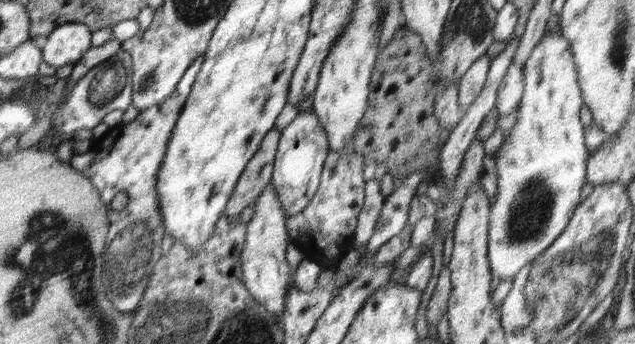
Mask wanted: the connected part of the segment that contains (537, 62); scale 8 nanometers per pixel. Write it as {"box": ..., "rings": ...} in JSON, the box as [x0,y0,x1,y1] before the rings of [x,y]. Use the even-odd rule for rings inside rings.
{"box":[487,28,591,281],"rings":[[[560,28],[559,32],[544,34],[524,64],[524,92],[517,119],[509,131],[509,138],[505,137],[495,155],[497,192],[495,202],[490,205],[487,258],[492,276],[498,276],[501,281],[515,276],[548,249],[563,233],[580,203],[591,153],[584,143],[584,128],[579,117],[583,104],[571,43],[562,36]]]}

